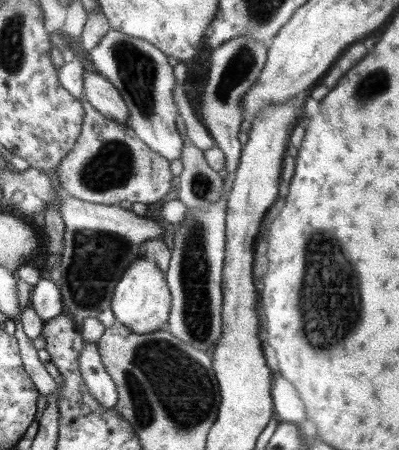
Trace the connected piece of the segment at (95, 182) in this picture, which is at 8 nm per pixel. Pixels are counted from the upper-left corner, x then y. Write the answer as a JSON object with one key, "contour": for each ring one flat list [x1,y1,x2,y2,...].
{"contour":[[85,96,79,101,85,110,80,136,56,168,64,192,86,202,106,205,118,205,122,200,128,200,132,204,149,205,158,202,164,196,170,196,170,182,173,177,170,173,170,161,147,147,128,124,120,124,100,114]]}

